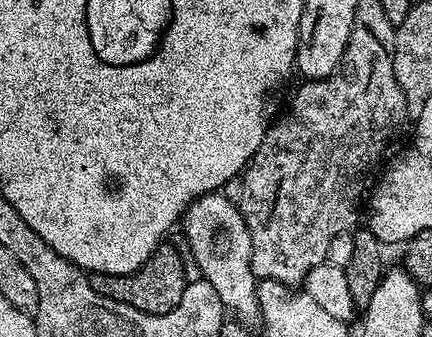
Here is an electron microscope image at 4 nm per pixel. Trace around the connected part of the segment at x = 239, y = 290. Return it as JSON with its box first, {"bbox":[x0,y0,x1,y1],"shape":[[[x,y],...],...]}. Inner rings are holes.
{"bbox":[182,192,260,319],"shape":[[[223,192],[204,194],[188,205],[182,219],[192,258],[200,269],[199,277],[209,282],[218,292],[225,311],[232,310],[237,319],[259,319],[260,305],[256,295],[258,279],[252,270],[252,241],[246,228],[246,220],[240,214],[240,207]]]}

